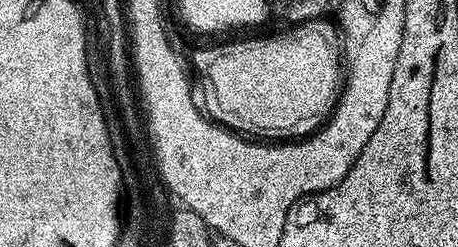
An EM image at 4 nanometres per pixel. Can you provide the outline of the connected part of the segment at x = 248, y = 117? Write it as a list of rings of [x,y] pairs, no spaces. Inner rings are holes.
[[[327,18],[310,19],[303,23],[295,24],[294,29],[288,29],[292,31],[286,32],[285,35],[268,35],[265,39],[248,39],[245,43],[228,43],[225,47],[208,47],[205,51],[194,52],[192,63],[190,59],[190,67],[194,75],[194,70],[196,70],[196,75],[200,78],[198,95],[202,100],[202,107],[208,118],[221,127],[227,127],[233,133],[239,133],[244,137],[263,137],[268,141],[296,141],[301,137],[307,137],[319,131],[326,120],[331,117],[333,111],[336,110],[337,99],[340,97],[342,90],[341,32],[338,30],[335,22],[328,22],[330,21]]]

